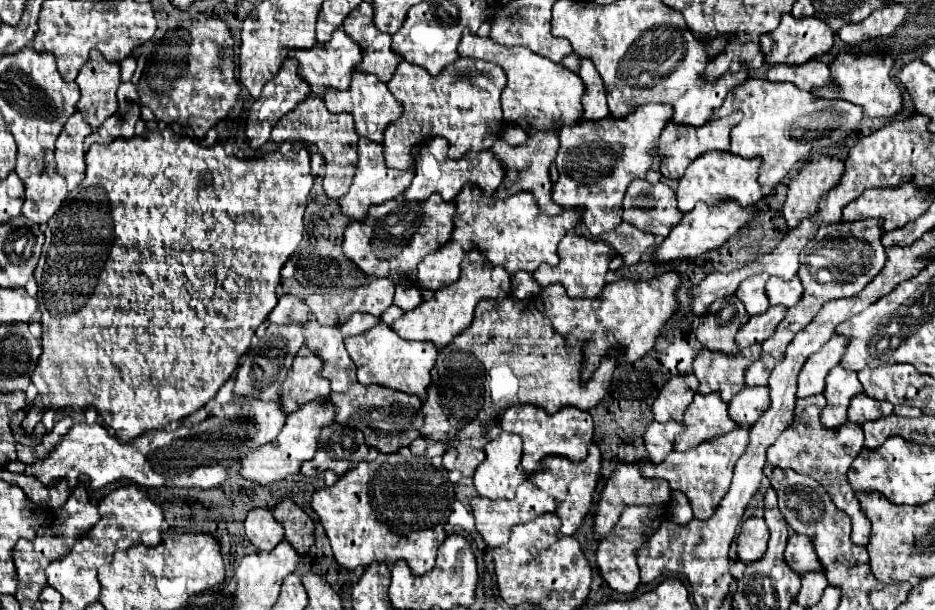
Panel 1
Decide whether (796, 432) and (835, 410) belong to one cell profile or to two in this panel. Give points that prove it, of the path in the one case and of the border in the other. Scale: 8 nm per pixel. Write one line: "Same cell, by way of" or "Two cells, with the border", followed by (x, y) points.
Two cells, with the border (823, 394), (826, 399), (826, 407), (820, 414), (822, 426), (826, 429), (835, 429), (835, 427), (840, 427), (849, 422)

